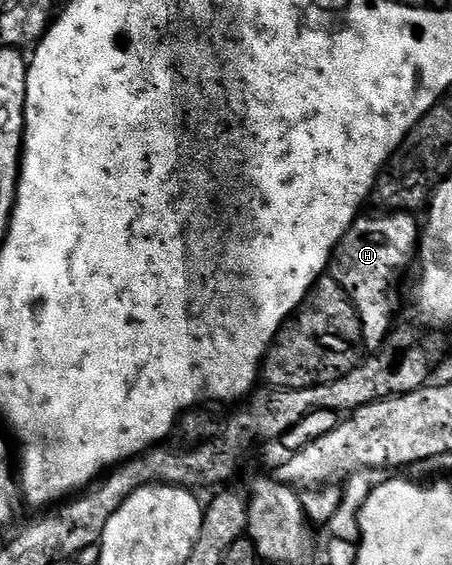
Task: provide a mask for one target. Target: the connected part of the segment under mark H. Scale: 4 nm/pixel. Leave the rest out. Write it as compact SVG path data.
M406 211L378 213L376 217L361 214L332 253L330 275L344 288L358 311L367 350L379 350L394 327L392 316L396 305L392 302L391 289L400 273L406 272L411 263L413 266L419 250L420 225L413 217Z

